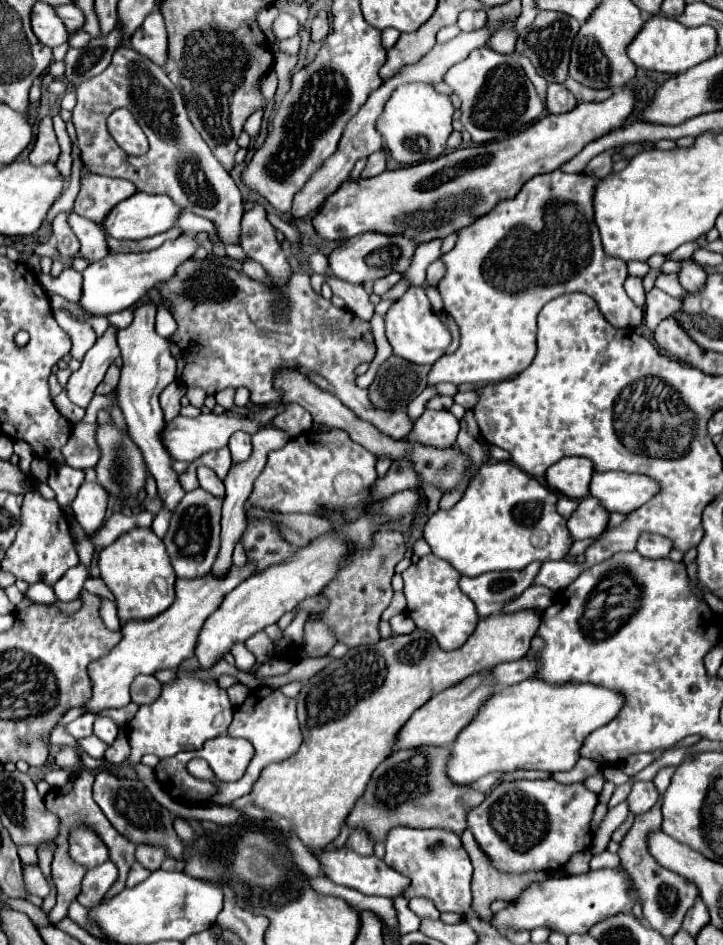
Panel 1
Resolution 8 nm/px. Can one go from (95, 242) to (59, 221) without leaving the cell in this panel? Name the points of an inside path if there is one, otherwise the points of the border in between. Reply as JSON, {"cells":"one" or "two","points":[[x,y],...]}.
{"cells":"two","points":[[73,212],[70,213],[69,224],[71,225],[72,231],[77,235],[78,241],[80,241],[81,243],[81,249],[78,255]]}

